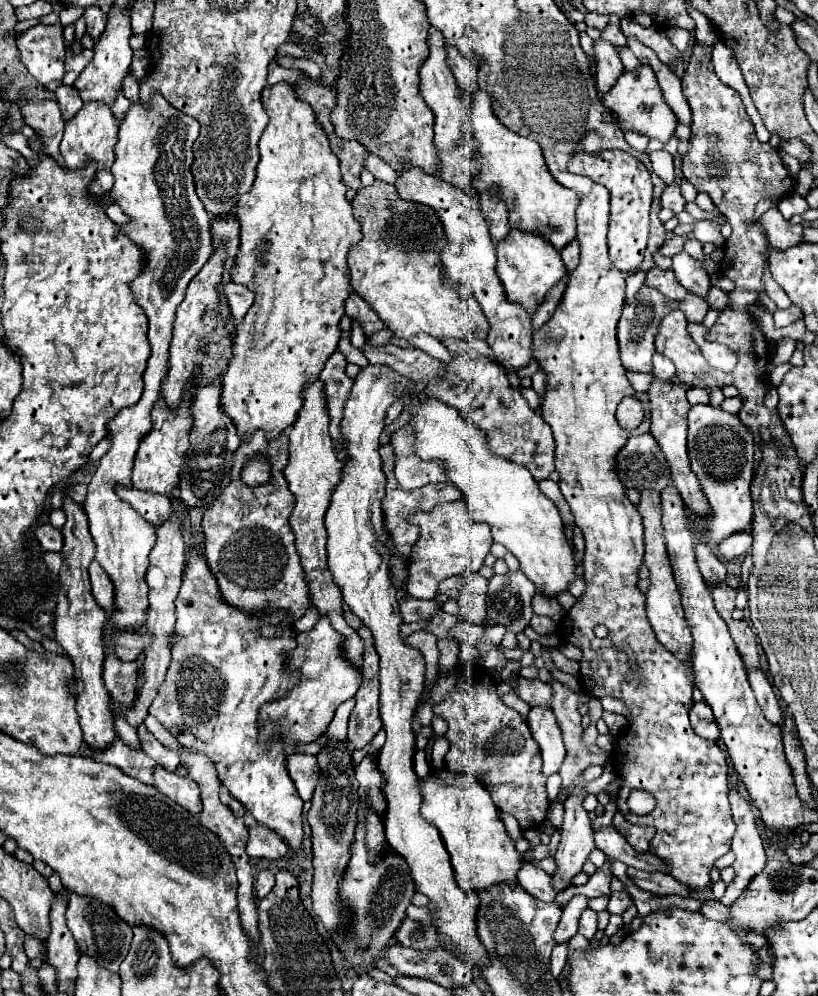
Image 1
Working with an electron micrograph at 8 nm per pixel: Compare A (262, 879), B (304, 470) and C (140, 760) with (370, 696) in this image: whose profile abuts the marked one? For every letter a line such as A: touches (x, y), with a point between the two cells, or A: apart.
A: apart
B: touches (358, 635)
C: apart

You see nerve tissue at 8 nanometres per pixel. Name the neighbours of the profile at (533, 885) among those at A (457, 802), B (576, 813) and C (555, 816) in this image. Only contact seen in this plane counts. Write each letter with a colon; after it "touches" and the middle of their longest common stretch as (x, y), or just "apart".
A: touches (517, 872)
B: touches (553, 886)
C: apart

